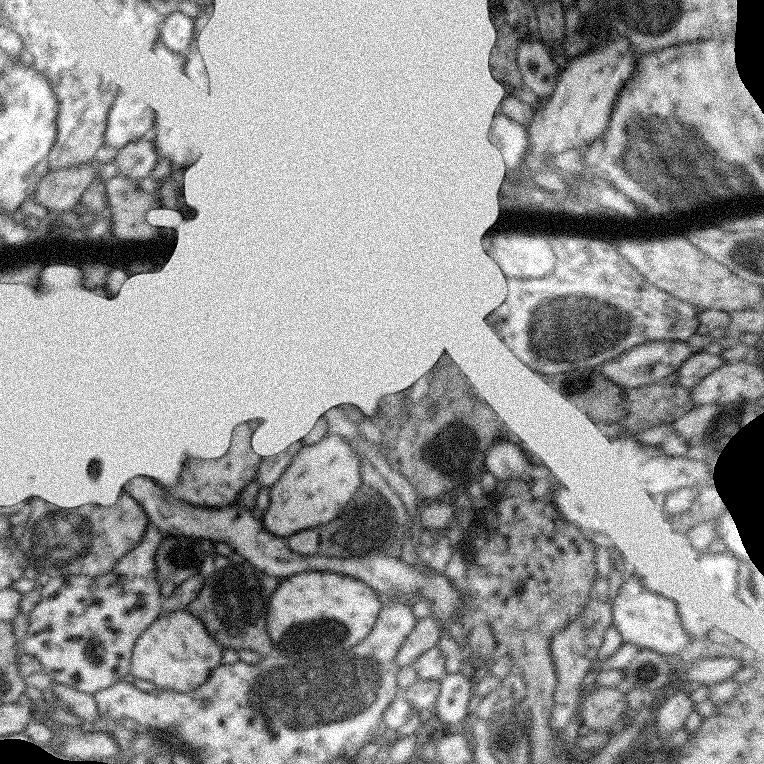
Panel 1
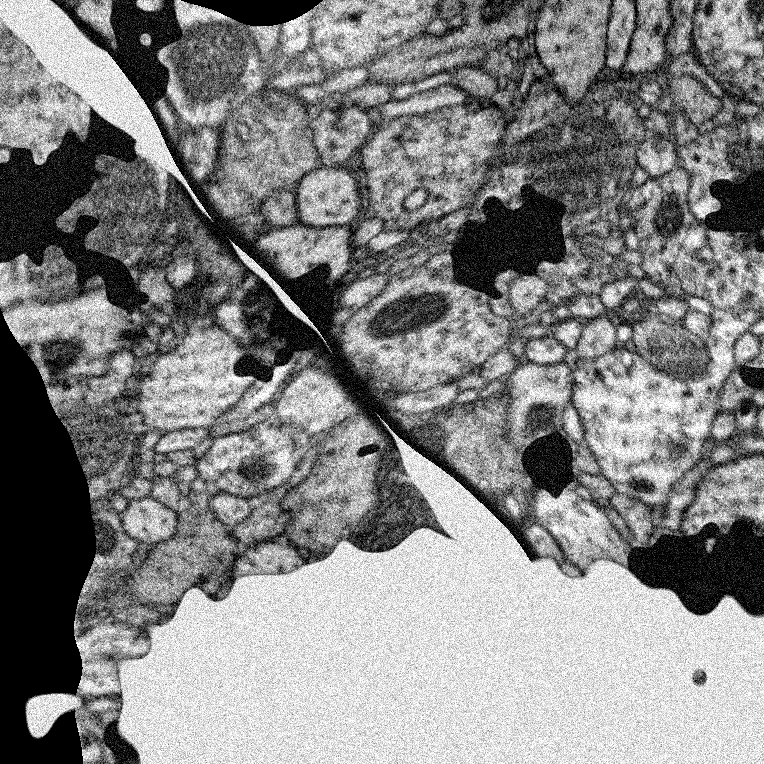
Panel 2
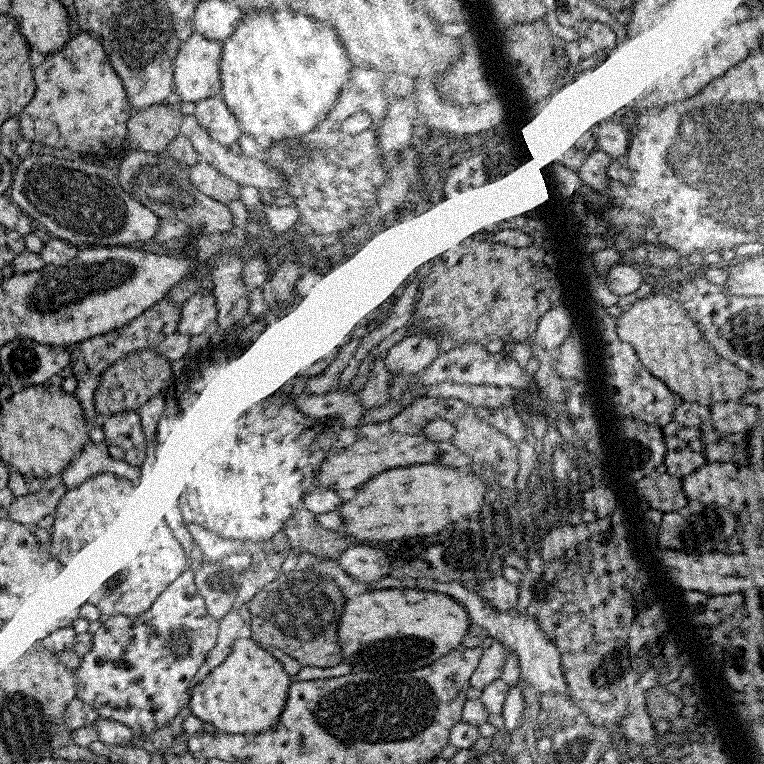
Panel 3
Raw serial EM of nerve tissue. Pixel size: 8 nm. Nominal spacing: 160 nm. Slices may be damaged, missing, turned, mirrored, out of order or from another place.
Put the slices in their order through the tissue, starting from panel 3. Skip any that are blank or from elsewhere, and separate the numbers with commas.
3, 1, 2

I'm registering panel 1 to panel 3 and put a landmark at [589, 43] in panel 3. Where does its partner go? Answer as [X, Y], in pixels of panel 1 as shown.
[546, 74]

